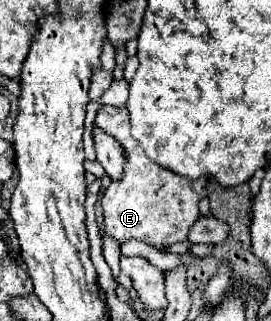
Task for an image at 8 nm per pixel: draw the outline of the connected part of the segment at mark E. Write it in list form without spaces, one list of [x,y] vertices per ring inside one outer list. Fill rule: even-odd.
[[[102,106],[94,122],[104,132],[114,136],[126,152],[122,180],[112,180],[100,200],[106,218],[106,234],[116,238],[118,244],[124,244],[128,240],[142,240],[154,248],[170,248],[176,242],[184,242],[190,226],[200,216],[198,202],[206,196],[208,178],[200,176],[196,180],[190,180],[152,162],[130,134],[130,120],[126,108]]]

